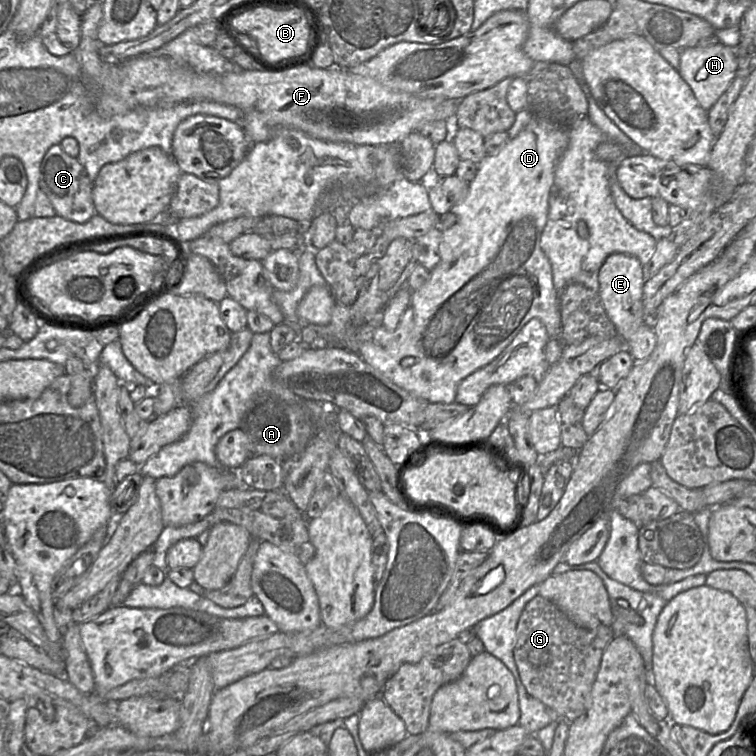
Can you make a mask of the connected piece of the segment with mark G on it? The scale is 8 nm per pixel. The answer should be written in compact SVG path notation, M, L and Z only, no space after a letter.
M536 595L526 604L519 617L514 646L514 660L527 692L550 708L560 719L571 722L578 718L590 705L591 689L602 655L614 636L610 626L599 625L592 629L577 626L552 601Z

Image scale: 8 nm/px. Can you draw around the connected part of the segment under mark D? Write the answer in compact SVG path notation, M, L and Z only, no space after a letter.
M534 115L500 151L482 159L475 178L469 182L467 196L440 216L440 261L430 271L428 281L412 291L413 330L397 348L384 348L373 340L365 342L359 354L368 365L427 403L450 404L455 401L460 382L493 361L530 319L538 318L550 338L560 338L559 293L553 285L551 264L540 240L547 221L555 167L568 143L567 127Z

